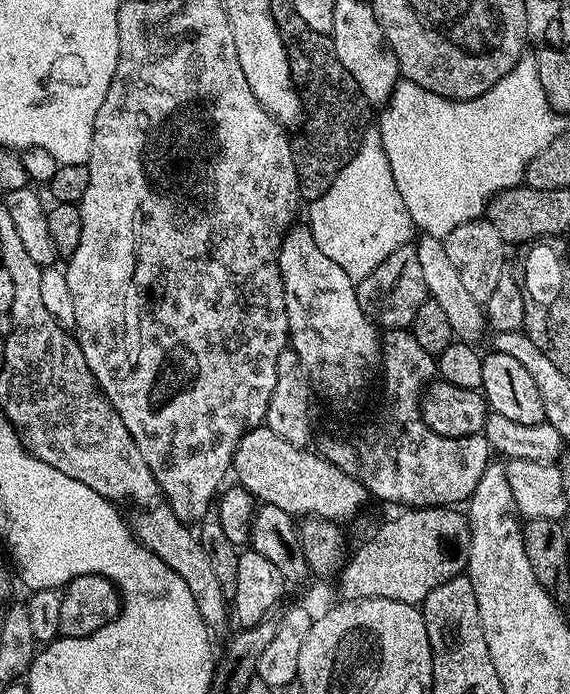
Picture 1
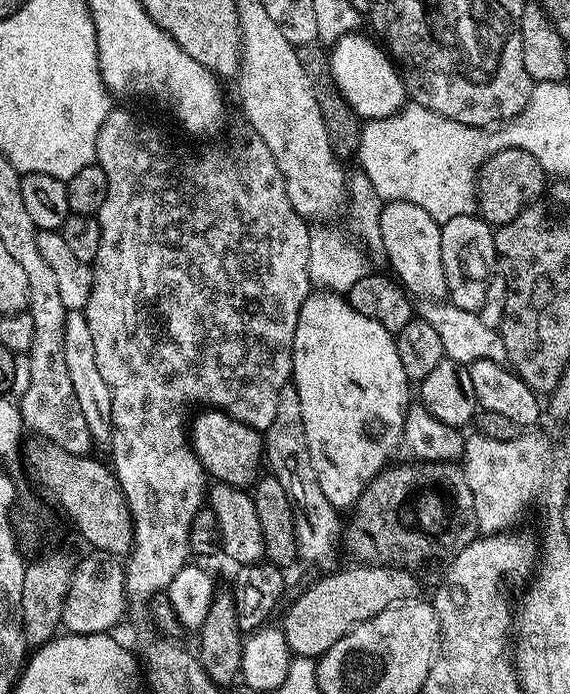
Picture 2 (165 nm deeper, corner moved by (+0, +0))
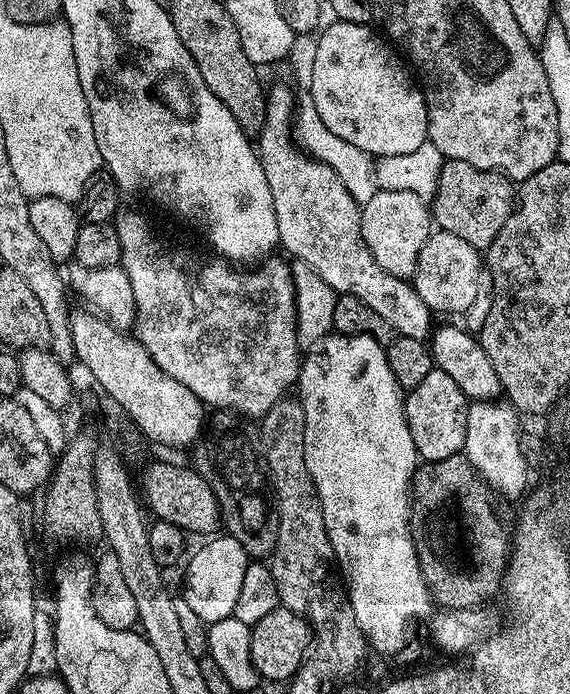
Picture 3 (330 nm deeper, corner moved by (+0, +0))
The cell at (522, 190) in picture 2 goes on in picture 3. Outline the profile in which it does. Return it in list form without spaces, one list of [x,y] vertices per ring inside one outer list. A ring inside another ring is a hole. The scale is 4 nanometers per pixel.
[[[444,160],[437,180],[436,195],[430,201],[435,227],[487,250],[498,238],[498,230],[510,218],[514,207],[514,184],[499,172],[479,172],[474,166],[457,160]]]

